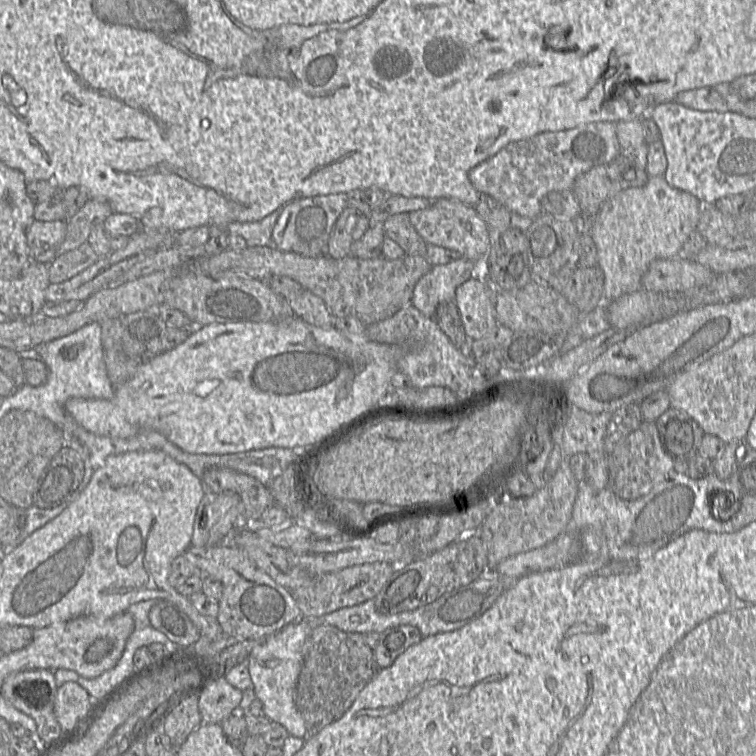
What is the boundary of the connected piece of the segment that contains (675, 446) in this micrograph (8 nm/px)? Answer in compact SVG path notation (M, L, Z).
M670 407L655 421L664 451L675 460L688 460L701 443L704 432L686 412Z

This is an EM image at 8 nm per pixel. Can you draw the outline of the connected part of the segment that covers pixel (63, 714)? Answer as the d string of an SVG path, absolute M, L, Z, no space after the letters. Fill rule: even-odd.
M66 682L57 690L54 713L62 730L84 718L90 708L90 695L76 682Z

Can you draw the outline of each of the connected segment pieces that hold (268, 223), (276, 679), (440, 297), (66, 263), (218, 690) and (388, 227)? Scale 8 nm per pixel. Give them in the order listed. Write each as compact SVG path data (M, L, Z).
M280 207L255 222L231 223L226 227L226 232L242 236L249 247L269 246L272 244L271 236L273 228L283 208Z
M301 617L264 638L261 644L252 649L248 657L253 689L256 698L263 704L265 716L280 723L289 735L298 738L306 738L308 734L305 722L296 708L294 693L303 663L303 647L312 629L313 621Z
M461 257L445 265L432 266L416 283L411 304L423 315L435 317L442 302L455 301L456 289L476 276L483 268L483 261Z
M87 241L78 248L57 256L48 264L49 281L53 284L67 281L96 263L98 259L99 256Z
M224 676L211 681L199 695L199 710L202 724L220 724L224 718L238 712L242 697L243 691L229 684Z
M408 213L390 216L383 223L385 235L398 243L405 254L425 254L428 244L412 225Z

